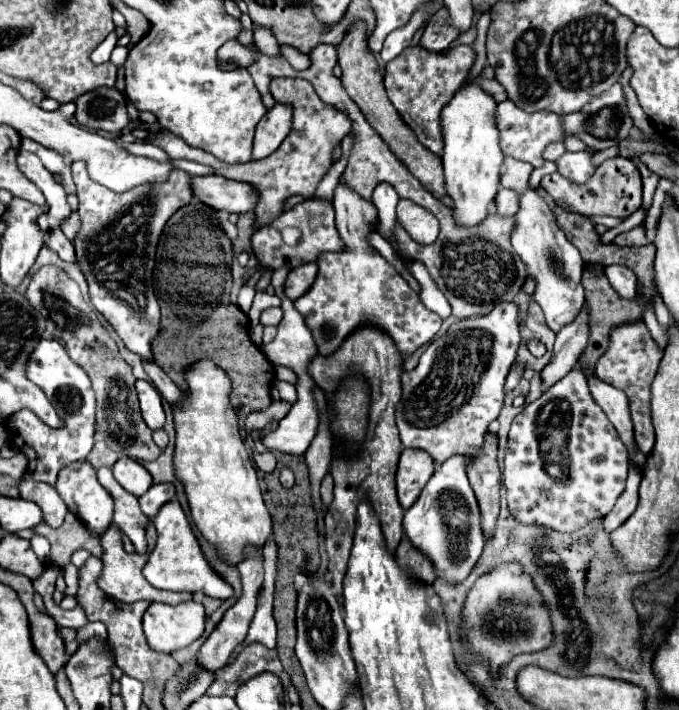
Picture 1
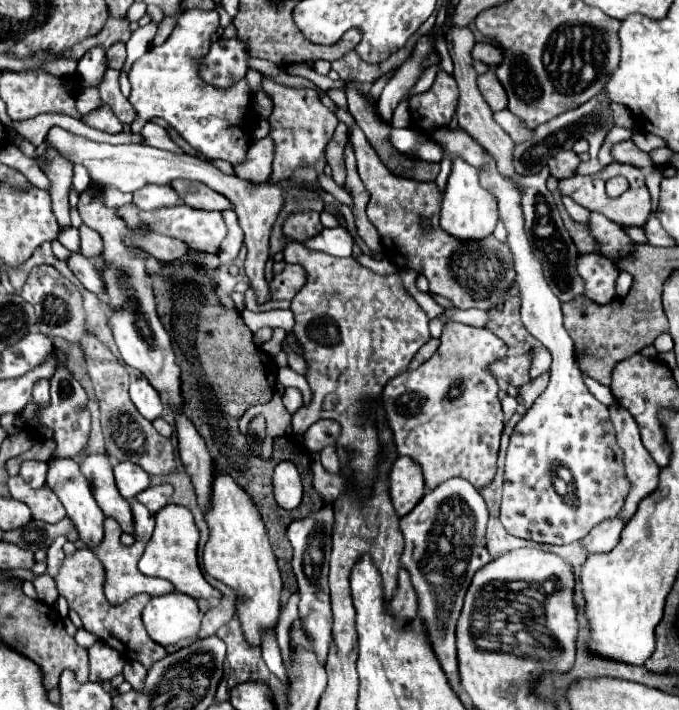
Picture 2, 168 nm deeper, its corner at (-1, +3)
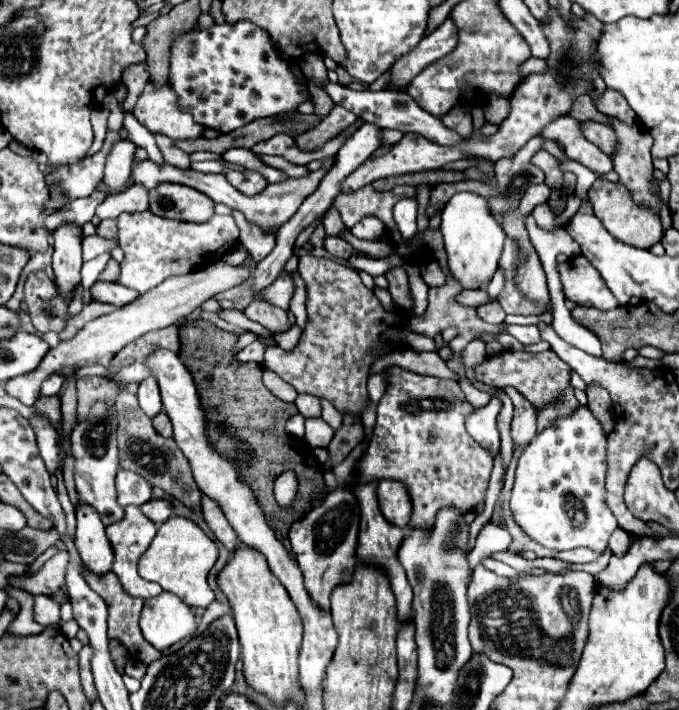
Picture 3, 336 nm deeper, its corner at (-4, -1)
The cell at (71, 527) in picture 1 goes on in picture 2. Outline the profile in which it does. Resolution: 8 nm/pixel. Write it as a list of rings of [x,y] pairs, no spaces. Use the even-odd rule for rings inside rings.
[[[63,518],[57,524],[47,524],[41,520],[31,520],[25,526],[17,528],[17,530],[9,530],[3,534],[3,542],[15,544],[15,546],[23,546],[25,550],[37,552],[39,548],[49,548],[51,542],[57,536],[67,536],[71,542],[79,540],[77,530],[73,526],[73,522],[69,518]]]

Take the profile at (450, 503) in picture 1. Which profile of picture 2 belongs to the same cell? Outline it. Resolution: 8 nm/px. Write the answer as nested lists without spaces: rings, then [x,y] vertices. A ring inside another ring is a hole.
[[[451,478],[427,492],[423,500],[401,518],[399,526],[405,538],[405,550],[401,564],[411,576],[411,584],[417,592],[419,620],[427,630],[431,648],[447,676],[447,682],[459,694],[457,674],[457,646],[455,626],[463,608],[463,598],[477,568],[489,564],[493,556],[483,548],[481,540],[487,526],[487,506],[477,490],[467,480]]]

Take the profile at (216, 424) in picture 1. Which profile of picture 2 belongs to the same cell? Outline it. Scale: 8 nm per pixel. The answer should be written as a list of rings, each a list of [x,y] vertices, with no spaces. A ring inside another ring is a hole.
[[[215,474],[211,508],[205,514],[209,524],[209,542],[203,552],[203,568],[215,580],[221,580],[235,590],[237,618],[243,628],[247,644],[261,646],[261,638],[267,630],[275,630],[281,612],[281,576],[275,554],[271,550],[265,524],[253,500],[233,482],[227,474]]]

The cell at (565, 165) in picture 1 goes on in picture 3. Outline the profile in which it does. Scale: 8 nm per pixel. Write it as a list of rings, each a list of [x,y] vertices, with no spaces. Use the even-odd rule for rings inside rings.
[[[540,150],[538,156],[534,158],[534,162],[536,162],[536,166],[540,166],[544,170],[546,184],[550,188],[562,188],[562,176],[564,176],[564,172],[562,172],[562,166],[560,166],[558,158],[554,158],[552,154],[548,154],[546,150]]]

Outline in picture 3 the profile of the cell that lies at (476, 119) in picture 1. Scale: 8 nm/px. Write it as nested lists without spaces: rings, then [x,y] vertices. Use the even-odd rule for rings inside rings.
[[[474,192],[454,194],[442,210],[442,236],[448,254],[448,268],[464,288],[482,288],[490,282],[498,268],[506,234],[488,208],[488,200]]]

